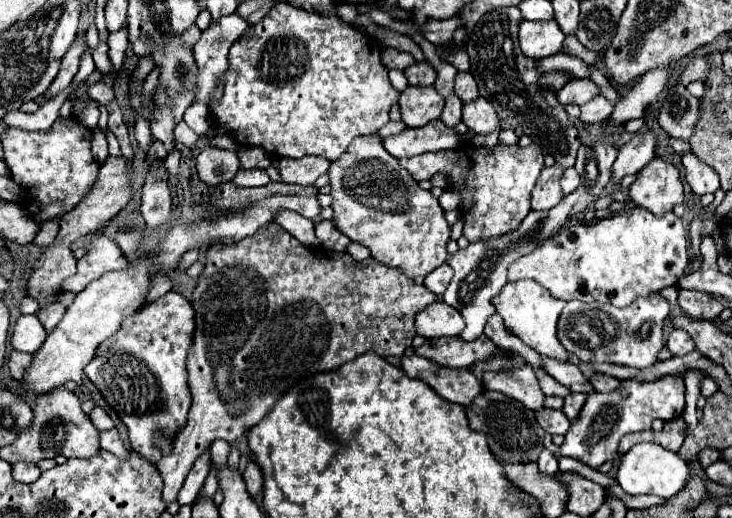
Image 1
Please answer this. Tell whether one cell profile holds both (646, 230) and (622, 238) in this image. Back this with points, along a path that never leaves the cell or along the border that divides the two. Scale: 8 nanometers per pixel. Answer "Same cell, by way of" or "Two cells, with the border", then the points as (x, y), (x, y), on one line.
Same cell, by way of (634, 235)

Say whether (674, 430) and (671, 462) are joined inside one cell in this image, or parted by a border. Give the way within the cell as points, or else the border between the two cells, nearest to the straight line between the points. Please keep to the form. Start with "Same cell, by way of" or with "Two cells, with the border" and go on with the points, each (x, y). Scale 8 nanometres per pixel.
Two cells, with the border (621, 455), (630, 451), (637, 443), (657, 443), (668, 451), (678, 452)

